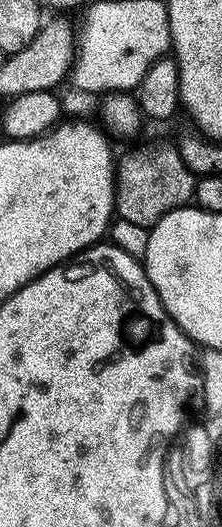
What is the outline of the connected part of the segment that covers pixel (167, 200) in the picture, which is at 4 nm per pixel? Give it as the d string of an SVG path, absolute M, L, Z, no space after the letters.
M152 143L149 147L128 151L119 156L116 168L115 214L126 221L134 221L134 225L151 229L166 213L193 202L197 178L175 146Z

